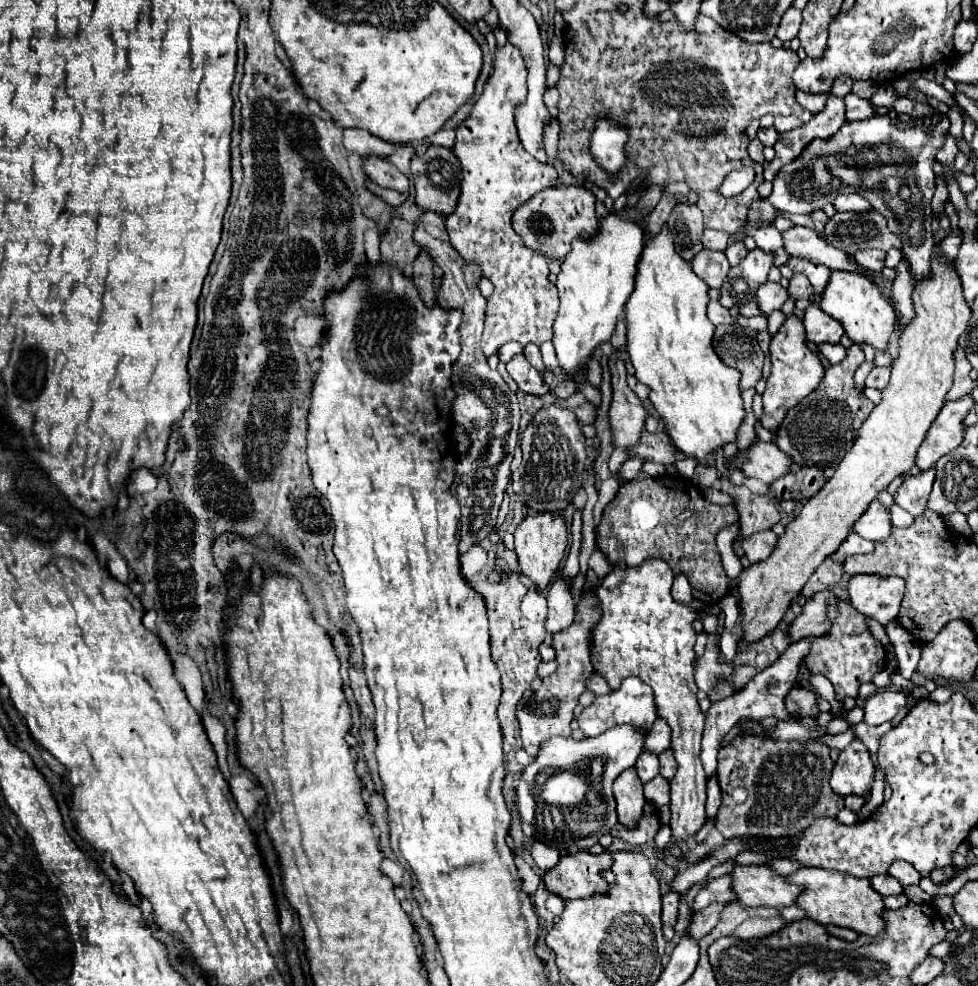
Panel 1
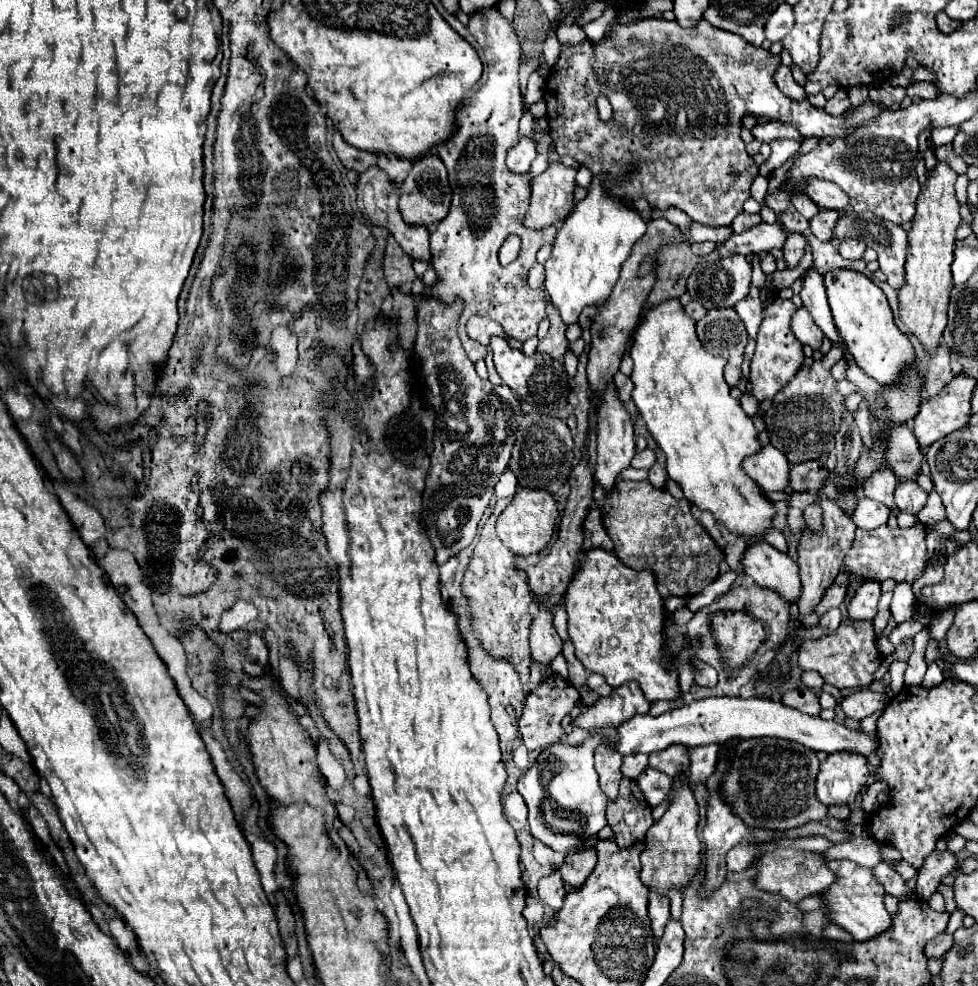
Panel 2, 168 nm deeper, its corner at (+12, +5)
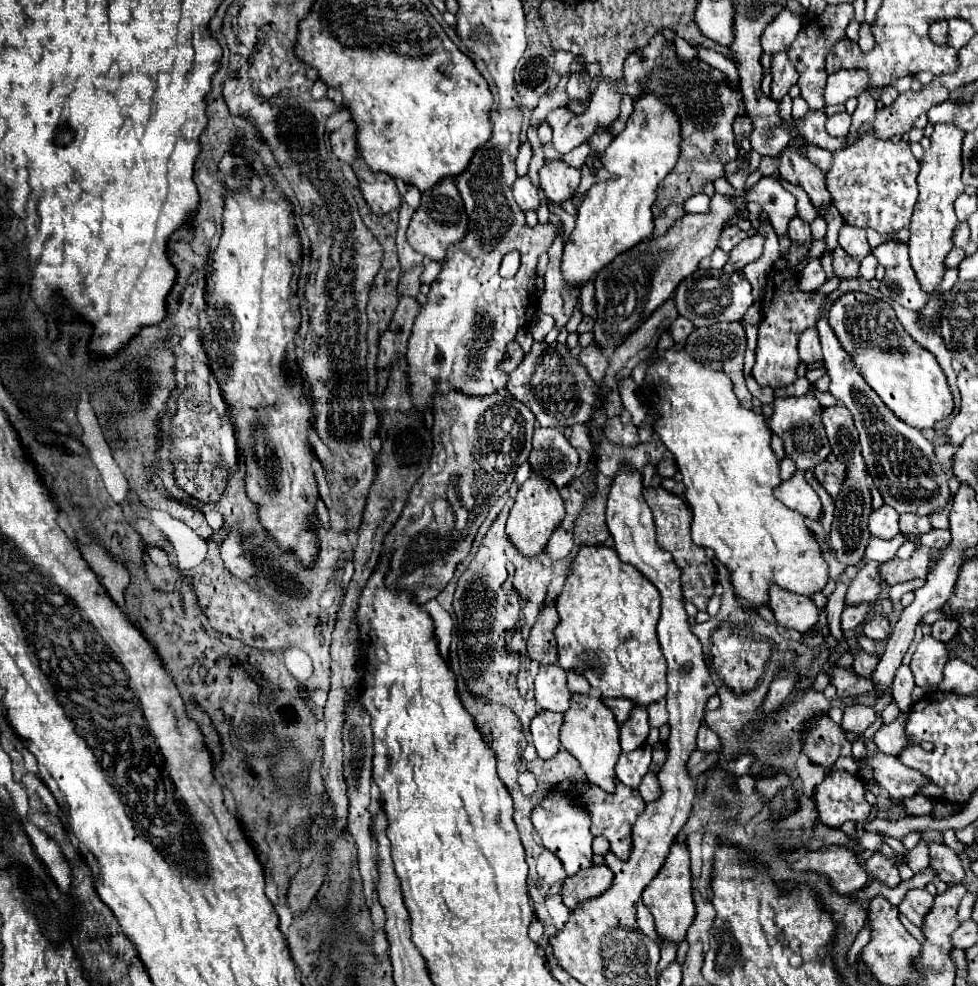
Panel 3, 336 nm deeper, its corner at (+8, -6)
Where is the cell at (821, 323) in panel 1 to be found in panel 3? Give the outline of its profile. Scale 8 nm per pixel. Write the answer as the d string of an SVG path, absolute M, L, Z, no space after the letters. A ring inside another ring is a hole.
M815 327L805 329L799 335L799 357L807 365L821 361L821 343L819 343L819 335Z

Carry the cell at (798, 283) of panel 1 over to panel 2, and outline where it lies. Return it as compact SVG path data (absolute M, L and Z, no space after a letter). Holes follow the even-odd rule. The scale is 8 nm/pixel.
M789 234L789 240L785 242L783 248L787 268L795 268L803 256L805 256L805 238L801 234Z

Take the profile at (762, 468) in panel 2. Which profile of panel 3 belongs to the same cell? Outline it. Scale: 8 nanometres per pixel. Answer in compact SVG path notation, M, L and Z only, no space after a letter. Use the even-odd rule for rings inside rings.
M799 471L793 475L793 479L781 483L775 489L775 497L783 505L787 505L789 509L799 511L799 513L803 513L809 519L817 521L821 517L821 513L823 513L821 511L823 505L821 505L819 495L815 493L815 489L805 481L805 477Z

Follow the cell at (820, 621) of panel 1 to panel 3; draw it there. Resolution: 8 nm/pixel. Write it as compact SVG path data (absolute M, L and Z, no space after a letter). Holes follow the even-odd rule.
M867 561L865 567L857 571L853 577L845 603L847 605L859 605L859 603L873 603L879 597L881 591L881 573L879 573L879 563L877 561Z

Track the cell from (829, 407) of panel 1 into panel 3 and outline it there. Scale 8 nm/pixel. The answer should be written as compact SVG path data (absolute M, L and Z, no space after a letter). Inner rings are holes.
M811 385L809 393L803 397L777 397L773 403L773 417L769 419L769 431L783 439L785 453L787 453L787 457L791 457L795 461L799 471L815 469L815 465L825 461L827 455L831 453L829 441L825 435L825 427L821 427L821 417L819 417L821 405L813 397L813 391L815 389Z

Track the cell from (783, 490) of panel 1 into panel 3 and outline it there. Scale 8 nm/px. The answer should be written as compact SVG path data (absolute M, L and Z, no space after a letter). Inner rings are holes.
M825 461L815 467L817 481L827 489L829 495L837 495L841 491L841 485L847 477L847 465L841 461Z

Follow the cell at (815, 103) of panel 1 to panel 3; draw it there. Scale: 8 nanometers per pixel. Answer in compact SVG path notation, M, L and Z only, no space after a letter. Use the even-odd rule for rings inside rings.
M781 51L781 53L773 53L771 55L771 77L773 77L773 83L771 83L771 97L777 101L781 97L785 97L789 93L789 89L797 83L799 79L799 73L797 69L793 67L787 51Z

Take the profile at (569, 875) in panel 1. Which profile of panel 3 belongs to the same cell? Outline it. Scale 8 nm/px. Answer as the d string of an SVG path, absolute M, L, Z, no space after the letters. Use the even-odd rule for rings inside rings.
M593 865L585 871L579 871L573 877L567 877L561 887L563 903L569 911L577 909L579 903L589 901L597 895L603 895L613 883L613 873L607 865Z

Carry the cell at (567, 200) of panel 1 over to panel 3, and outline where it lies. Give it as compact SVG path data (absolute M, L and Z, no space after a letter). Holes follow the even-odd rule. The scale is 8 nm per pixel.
M547 159L539 169L539 181L545 189L545 195L557 205L561 205L565 199L571 199L573 191L579 187L579 179L581 171L561 159Z

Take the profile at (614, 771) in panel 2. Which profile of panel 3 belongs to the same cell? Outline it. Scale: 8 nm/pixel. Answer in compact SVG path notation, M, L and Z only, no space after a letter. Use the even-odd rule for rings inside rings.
M573 693L571 707L565 713L565 721L561 727L561 745L581 763L583 773L597 783L605 791L613 791L615 787L615 763L621 755L619 747L619 727L615 715L605 707L605 703L591 695Z

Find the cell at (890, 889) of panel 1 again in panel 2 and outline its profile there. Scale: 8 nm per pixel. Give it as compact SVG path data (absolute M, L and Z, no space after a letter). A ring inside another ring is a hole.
M879 862L873 868L873 876L883 884L883 888L885 888L887 894L891 894L891 896L895 896L899 900L905 900L905 898L911 896L911 890L905 886L905 880L893 868L889 868L887 864Z

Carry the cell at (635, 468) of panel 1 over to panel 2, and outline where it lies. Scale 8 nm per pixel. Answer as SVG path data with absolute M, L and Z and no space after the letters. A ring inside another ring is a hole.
M645 448L645 450L641 450L641 452L635 452L635 456L633 456L633 460L631 460L631 466L633 468L651 468L653 464L655 464L655 458L653 458L655 454L653 454L653 450L649 450L649 448Z

